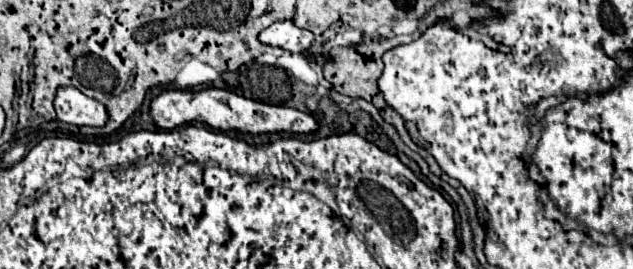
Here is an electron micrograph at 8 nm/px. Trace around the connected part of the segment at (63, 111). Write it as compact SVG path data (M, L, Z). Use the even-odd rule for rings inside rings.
M60 87L54 99L54 109L58 119L72 125L92 125L104 127L110 119L106 105L96 99L86 97L74 87Z

